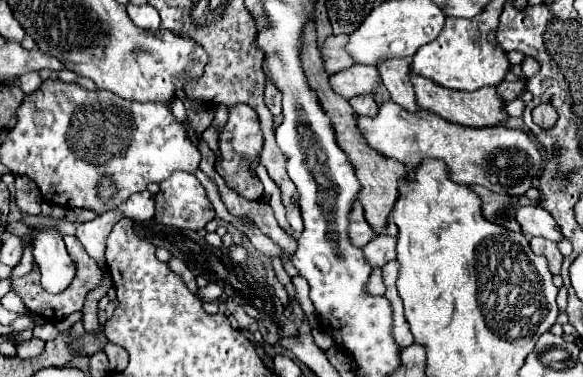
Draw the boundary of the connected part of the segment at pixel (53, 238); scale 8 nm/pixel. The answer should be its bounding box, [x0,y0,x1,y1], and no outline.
[33,227,75,293]

